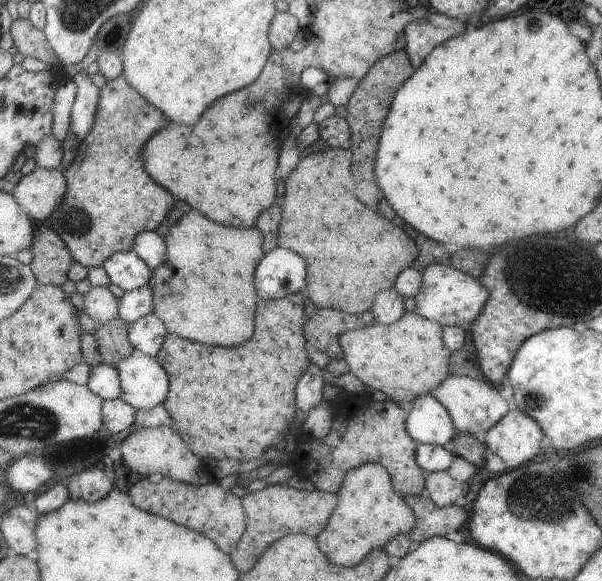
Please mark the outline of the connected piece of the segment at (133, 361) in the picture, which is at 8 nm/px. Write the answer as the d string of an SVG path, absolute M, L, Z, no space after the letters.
M135 351L116 368L120 372L121 398L126 403L150 410L166 400L170 392L169 374L157 357Z

